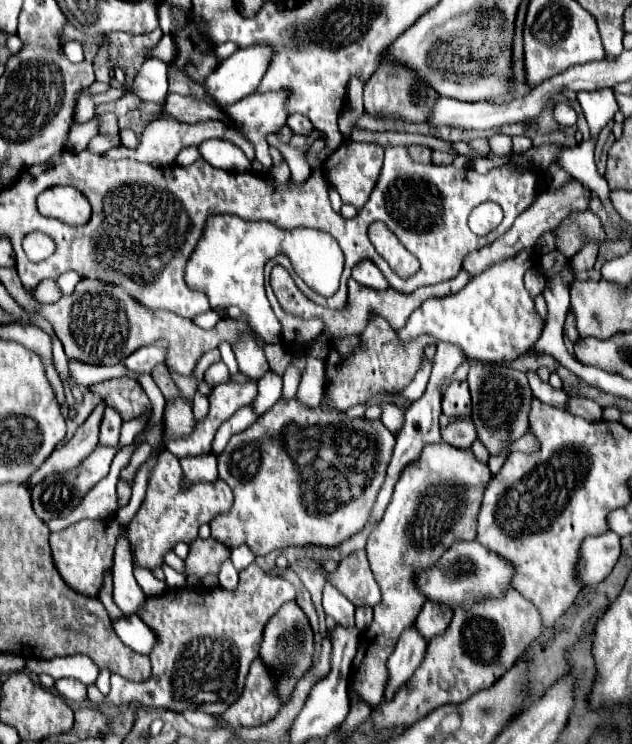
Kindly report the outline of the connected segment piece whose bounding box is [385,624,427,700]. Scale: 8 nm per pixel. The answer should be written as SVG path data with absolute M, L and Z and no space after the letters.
M411 624L399 636L397 648L387 660L387 668L389 668L389 684L385 688L385 698L387 700L391 700L395 690L401 684L405 684L405 680L409 680L409 676L417 670L417 664L421 664L421 656L425 654L425 648L427 648L427 642L419 634L415 624Z

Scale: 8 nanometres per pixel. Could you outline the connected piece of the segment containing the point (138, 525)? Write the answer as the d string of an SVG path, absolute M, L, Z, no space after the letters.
M161 450L157 456L157 464L149 474L145 500L141 502L137 516L127 528L127 536L133 550L133 564L139 564L149 570L161 566L163 564L161 556L167 550L171 550L177 542L191 544L197 538L199 526L209 524L219 512L227 512L231 504L233 504L233 494L223 480L217 480L213 484L193 484L193 488L183 492L181 466L177 456L173 456L167 450Z

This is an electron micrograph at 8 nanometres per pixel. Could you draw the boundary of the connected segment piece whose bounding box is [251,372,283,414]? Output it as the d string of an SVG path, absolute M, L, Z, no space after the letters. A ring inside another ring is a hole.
M267 372L263 378L261 378L261 384L259 384L259 394L255 398L255 402L251 404L255 408L257 414L263 414L267 412L279 398L281 398L281 388L283 388L283 380L273 374L273 372Z

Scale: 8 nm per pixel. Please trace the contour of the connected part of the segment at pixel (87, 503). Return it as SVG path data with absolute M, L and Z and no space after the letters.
M139 442L121 448L121 452L115 456L115 460L113 460L113 464L111 464L111 470L109 470L109 474L107 474L107 478L103 478L103 480L81 500L81 504L79 504L67 518L55 518L55 520L51 520L51 522L49 522L51 532L63 530L63 528L67 528L67 526L71 526L71 524L75 524L75 522L79 522L79 520L83 520L83 518L89 518L89 520L109 518L109 516L113 516L113 514L117 512L117 480L119 480L119 472L121 472L121 468L129 462L129 458L131 458L131 454L133 454L133 450L135 450L137 444L139 444Z

